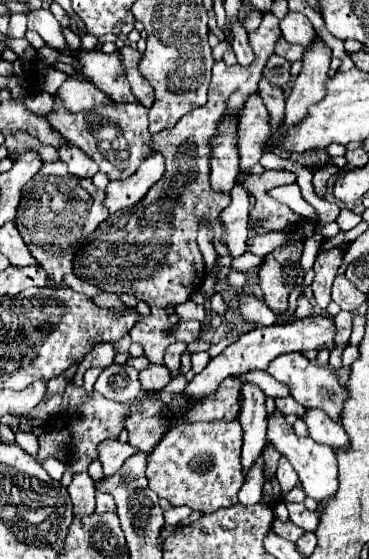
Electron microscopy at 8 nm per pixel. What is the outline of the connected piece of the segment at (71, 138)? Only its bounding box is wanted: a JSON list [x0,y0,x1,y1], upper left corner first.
[46,94,154,180]

